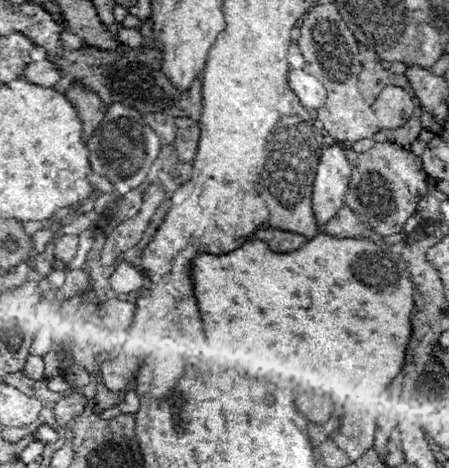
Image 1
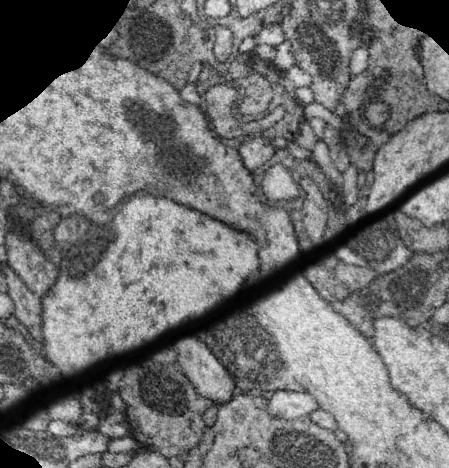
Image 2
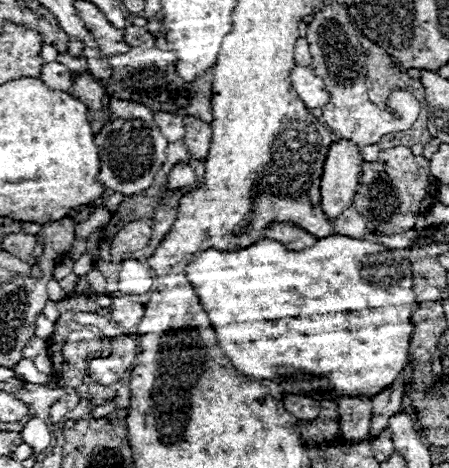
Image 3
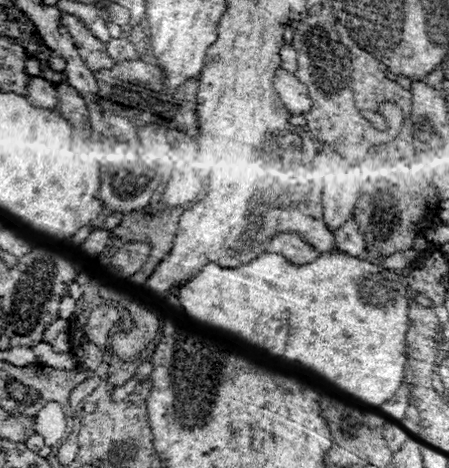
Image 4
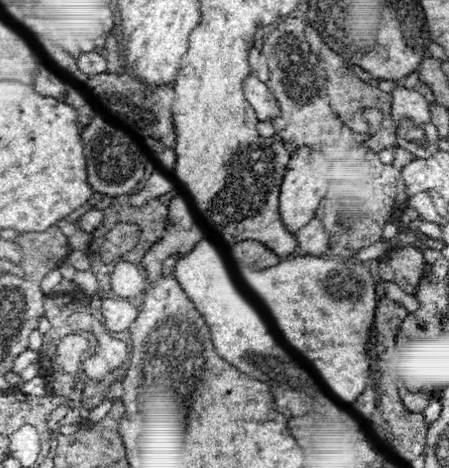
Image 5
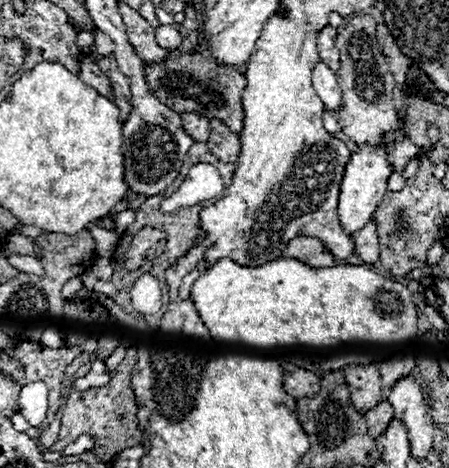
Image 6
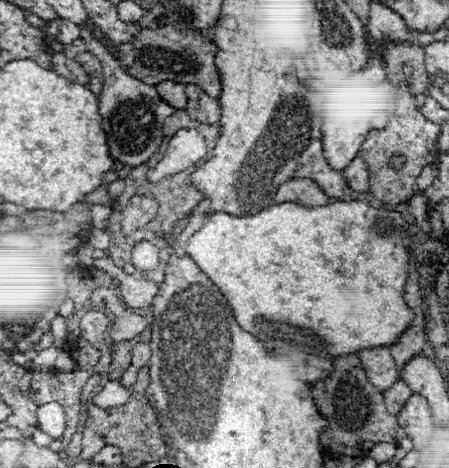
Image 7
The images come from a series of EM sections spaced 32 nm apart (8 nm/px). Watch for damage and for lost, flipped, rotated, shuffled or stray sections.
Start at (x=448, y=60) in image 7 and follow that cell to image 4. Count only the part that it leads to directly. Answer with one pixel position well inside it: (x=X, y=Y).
(x=432, y=136)

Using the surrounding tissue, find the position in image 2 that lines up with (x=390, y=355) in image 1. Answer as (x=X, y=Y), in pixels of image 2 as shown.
(x=60, y=353)

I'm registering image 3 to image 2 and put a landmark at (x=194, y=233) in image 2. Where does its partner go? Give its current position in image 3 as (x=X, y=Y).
(x=227, y=309)

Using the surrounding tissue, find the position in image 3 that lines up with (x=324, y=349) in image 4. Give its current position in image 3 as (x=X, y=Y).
(x=328, y=326)

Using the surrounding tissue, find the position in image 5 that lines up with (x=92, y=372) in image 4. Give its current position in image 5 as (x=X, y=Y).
(x=64, y=397)

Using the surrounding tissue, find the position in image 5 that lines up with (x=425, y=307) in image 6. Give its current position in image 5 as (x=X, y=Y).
(x=382, y=280)

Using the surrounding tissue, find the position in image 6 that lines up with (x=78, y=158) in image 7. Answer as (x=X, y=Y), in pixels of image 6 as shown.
(x=94, y=180)

